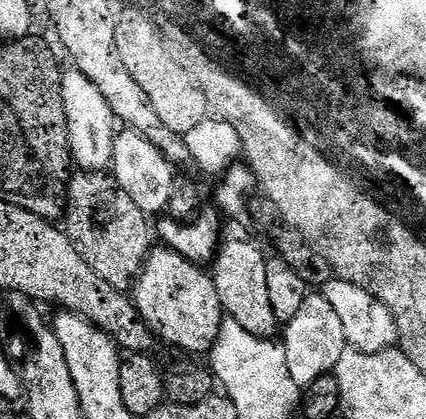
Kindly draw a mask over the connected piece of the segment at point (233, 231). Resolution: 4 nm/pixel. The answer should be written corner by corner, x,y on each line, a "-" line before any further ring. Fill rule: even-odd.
230,225
227,229
225,226
224,237
225,240
219,244
212,262
216,295
220,295
223,314
240,323
243,329
256,337
273,338
277,329
279,332
280,322
272,311
272,302
268,299
267,254
262,254
261,247
250,241
250,233
242,225

